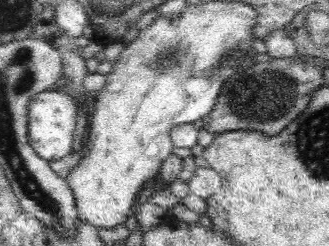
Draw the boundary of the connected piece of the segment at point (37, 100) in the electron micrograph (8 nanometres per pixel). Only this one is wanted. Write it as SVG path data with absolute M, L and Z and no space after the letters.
M55 89L40 92L31 100L28 116L28 140L43 160L59 160L72 151L73 130L78 117L77 104L73 97Z

